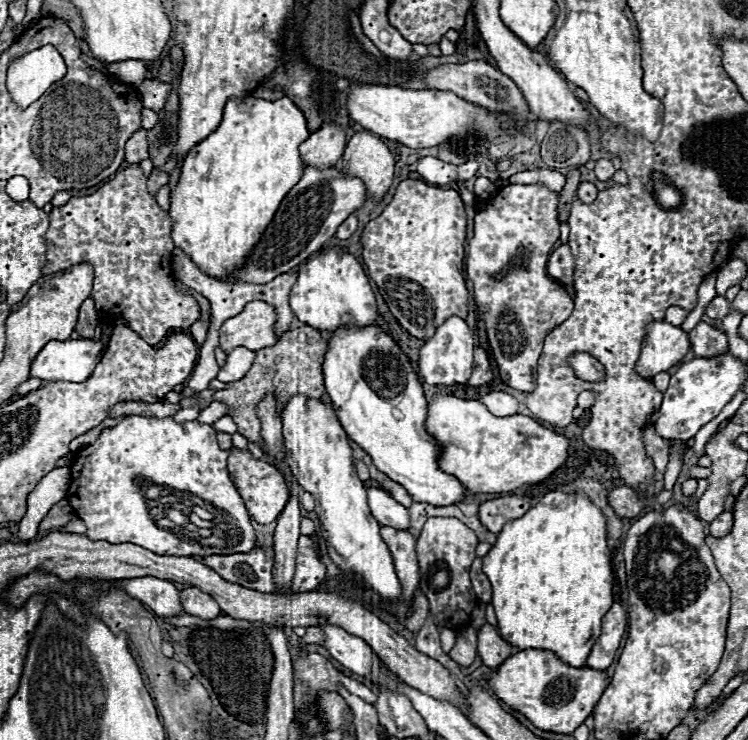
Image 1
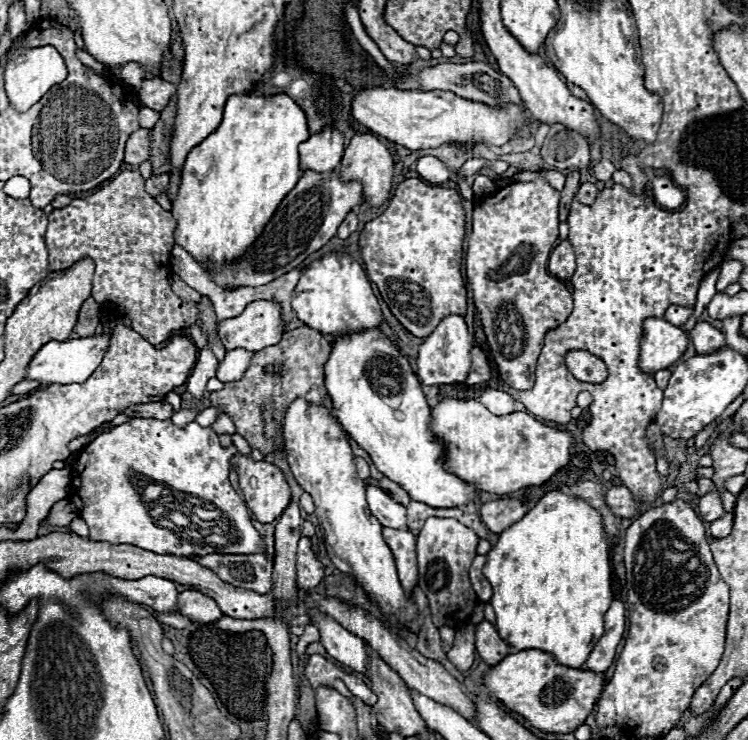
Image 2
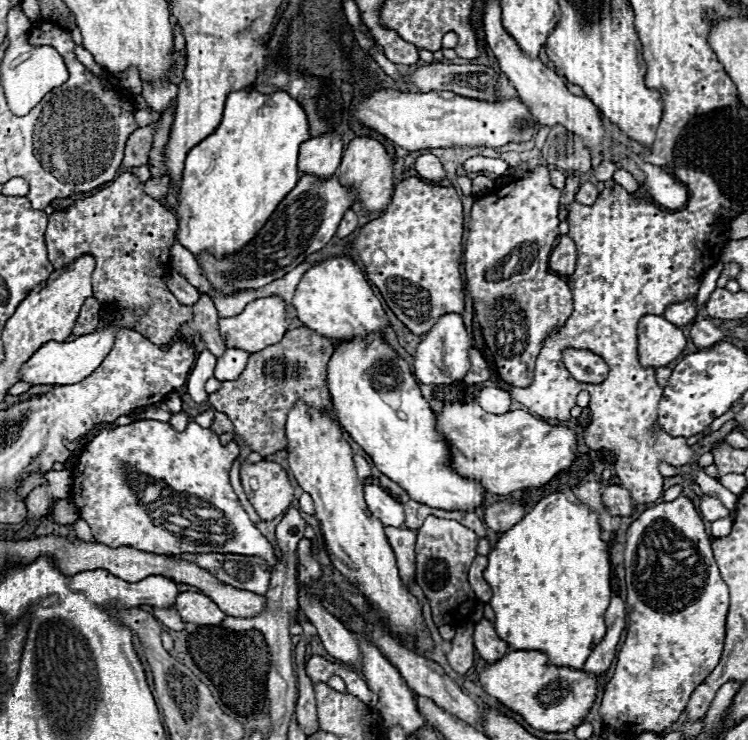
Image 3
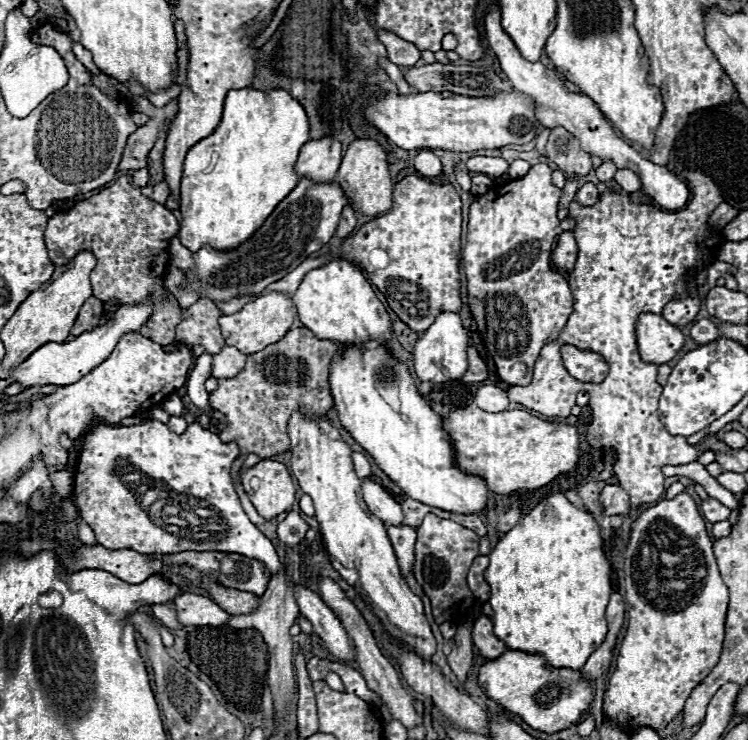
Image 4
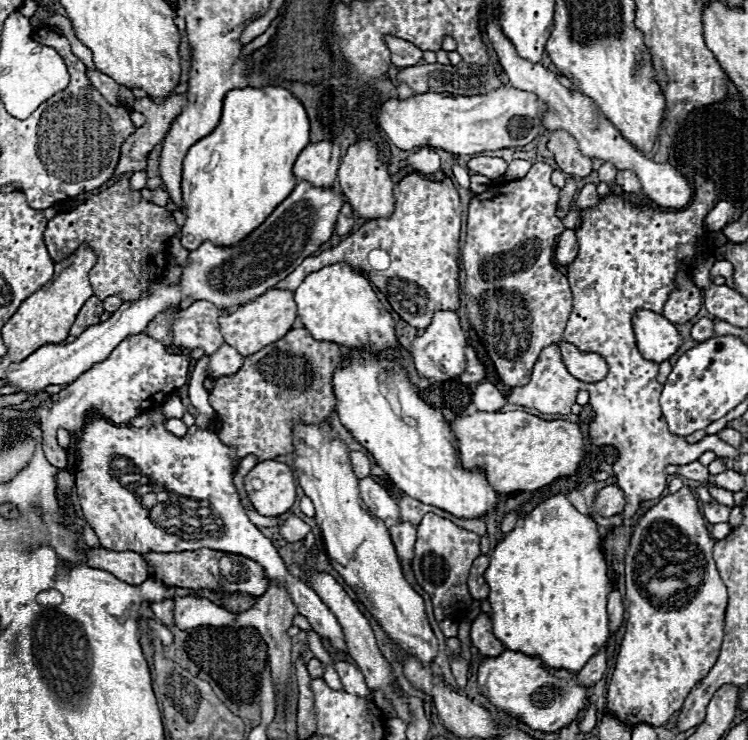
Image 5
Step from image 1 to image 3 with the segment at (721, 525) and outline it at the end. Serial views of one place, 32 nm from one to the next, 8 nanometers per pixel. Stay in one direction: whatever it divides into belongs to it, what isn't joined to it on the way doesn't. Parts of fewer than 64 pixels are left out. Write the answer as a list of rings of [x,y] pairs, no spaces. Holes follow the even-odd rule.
[[[726,516],[726,518],[712,524],[712,536],[714,538],[724,538],[730,534],[730,530],[732,530],[732,516]]]

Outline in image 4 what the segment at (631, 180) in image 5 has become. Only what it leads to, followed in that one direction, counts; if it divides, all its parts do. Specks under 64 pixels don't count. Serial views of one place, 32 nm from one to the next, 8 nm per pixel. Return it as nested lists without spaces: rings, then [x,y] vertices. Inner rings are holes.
[[[618,170],[618,172],[614,174],[614,180],[616,180],[626,192],[636,192],[636,190],[640,190],[640,180],[638,180],[636,174],[630,172],[630,170]]]

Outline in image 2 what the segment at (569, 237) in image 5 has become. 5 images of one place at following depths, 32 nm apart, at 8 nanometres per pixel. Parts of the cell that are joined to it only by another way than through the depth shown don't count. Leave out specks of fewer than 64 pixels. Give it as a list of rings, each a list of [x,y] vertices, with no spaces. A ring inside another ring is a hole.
[[[564,240],[552,250],[550,260],[548,260],[548,270],[552,276],[556,276],[568,284],[574,274],[574,266],[576,266],[574,264],[574,250],[572,250],[570,242]]]

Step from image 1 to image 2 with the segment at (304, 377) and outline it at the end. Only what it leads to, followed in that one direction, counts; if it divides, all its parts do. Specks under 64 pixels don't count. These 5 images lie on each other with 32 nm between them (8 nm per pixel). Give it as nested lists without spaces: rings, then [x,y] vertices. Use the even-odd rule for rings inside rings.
[[[300,326],[296,330],[284,332],[282,340],[274,346],[268,346],[264,350],[258,350],[250,362],[250,368],[246,374],[236,382],[226,382],[222,390],[216,390],[210,394],[212,404],[222,406],[222,410],[234,420],[236,432],[244,436],[254,448],[258,448],[262,454],[270,454],[274,450],[274,444],[282,446],[284,438],[280,436],[276,442],[270,442],[264,436],[264,420],[262,420],[262,406],[270,404],[274,410],[274,418],[282,422],[286,408],[290,402],[298,396],[306,398],[308,402],[326,402],[326,388],[324,388],[324,364],[330,354],[330,340],[322,336],[318,330]]]

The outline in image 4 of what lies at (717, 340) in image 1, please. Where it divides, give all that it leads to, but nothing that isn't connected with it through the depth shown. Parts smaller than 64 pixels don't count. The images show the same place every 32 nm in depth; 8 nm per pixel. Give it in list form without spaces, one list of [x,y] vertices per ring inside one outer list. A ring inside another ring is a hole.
[[[703,318],[697,322],[694,322],[692,330],[690,330],[690,336],[692,340],[698,344],[698,346],[704,346],[706,342],[714,342],[720,338],[720,332],[718,328],[714,326],[714,322],[708,318]]]

